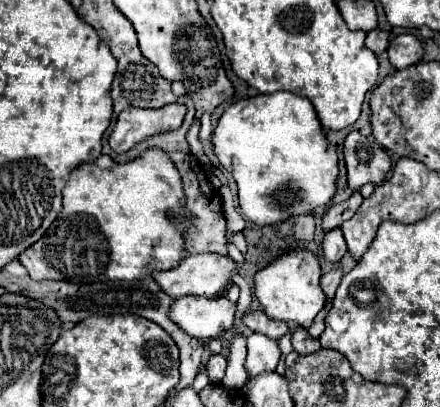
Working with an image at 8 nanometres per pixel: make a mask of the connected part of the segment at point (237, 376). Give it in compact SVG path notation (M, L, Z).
M238 336L230 342L230 354L228 354L228 368L226 376L222 380L222 386L228 390L238 390L248 378L244 370L244 360L246 360L246 338Z

